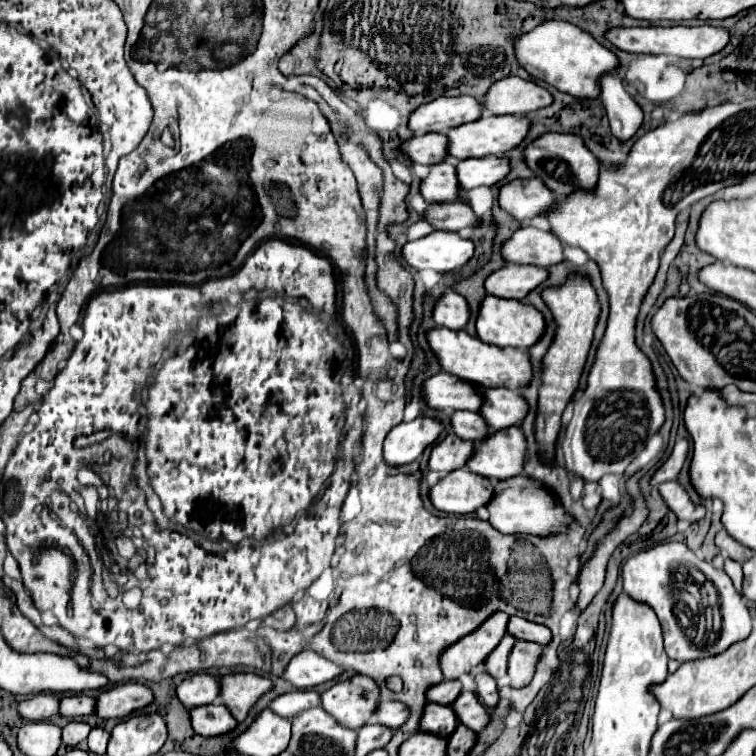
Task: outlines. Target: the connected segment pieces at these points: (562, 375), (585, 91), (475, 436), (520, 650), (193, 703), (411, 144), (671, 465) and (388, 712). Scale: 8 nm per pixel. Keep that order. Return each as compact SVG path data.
M573 275L565 287L545 289L543 299L547 301L559 325L557 337L543 357L543 385L539 389L539 411L537 411L537 421L535 421L537 443L541 447L543 457L549 461L553 457L555 441L561 431L561 415L579 385L579 377L587 361L587 353L593 341L593 331L599 317L599 301L597 301L597 293L593 285L581 275Z
M545 21L533 31L517 37L515 55L531 77L579 99L601 99L601 77L617 71L621 65L617 55L597 43L593 35L565 21Z
M457 411L451 417L453 431L465 439L465 441L481 441L489 435L487 423L483 423L483 417L473 411Z
M529 641L515 643L511 657L509 657L511 687L521 689L533 679L541 655L543 655L543 647L539 647L537 643L529 643Z
M195 673L187 679L181 681L177 687L177 697L185 707L201 707L201 705L211 705L219 697L221 683L217 677L209 673Z
M439 133L417 135L401 145L401 153L405 153L413 163L435 165L447 159L447 135Z
M679 439L673 447L673 453L671 457L663 463L663 467L653 475L651 479L651 485L659 485L663 481L673 481L677 479L679 471L683 469L685 465L685 459L687 459L687 453L689 453L689 441L687 439Z
M381 701L379 707L377 707L377 719L381 725L387 725L387 727L403 727L403 723L409 719L409 711L403 703L399 701L391 701L391 703L385 703Z

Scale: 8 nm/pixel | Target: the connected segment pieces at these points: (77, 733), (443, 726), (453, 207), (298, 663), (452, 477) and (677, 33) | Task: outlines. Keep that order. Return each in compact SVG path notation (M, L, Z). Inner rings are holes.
M71 721L69 725L63 727L63 743L69 745L69 747L75 747L75 745L79 745L81 741L87 739L89 731L91 731L91 725Z
M429 703L421 717L421 729L431 731L441 737L451 735L451 731L455 731L457 725L459 725L459 719L457 719L455 711L451 711L451 707L447 707L447 705L439 705L439 703Z
M463 201L453 203L435 203L425 211L425 219L443 231L463 231L481 225L481 219L475 215L471 205Z
M303 651L291 659L283 679L287 679L297 689L311 689L325 681L337 679L343 671L345 669L341 665L335 665L313 651Z
M467 467L451 471L437 485L431 487L431 503L445 513L469 515L491 501L491 479L481 477Z
M711 25L703 27L619 27L607 31L607 39L627 53L649 53L649 55L677 55L685 59L705 59L719 53L729 43L729 31Z

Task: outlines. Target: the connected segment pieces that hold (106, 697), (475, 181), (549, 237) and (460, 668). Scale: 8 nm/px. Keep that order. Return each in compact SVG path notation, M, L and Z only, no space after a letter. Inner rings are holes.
M141 683L117 685L109 691L103 691L97 697L97 715L103 719L111 717L129 717L131 713L149 707L153 703L153 691Z
M483 155L477 159L463 159L457 165L457 177L463 191L475 187L491 187L503 181L511 171L507 155Z
M521 227L503 245L503 257L507 265L537 265L551 267L565 261L563 243L551 231L537 227Z
M495 613L477 631L465 635L453 647L447 647L439 659L445 679L459 679L463 673L471 673L473 667L485 663L487 655L507 633L507 617L507 613Z

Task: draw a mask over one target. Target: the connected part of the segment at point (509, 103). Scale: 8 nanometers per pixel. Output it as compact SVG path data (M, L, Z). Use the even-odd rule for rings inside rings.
M505 77L485 95L483 107L495 115L525 115L553 103L553 95L533 81Z

